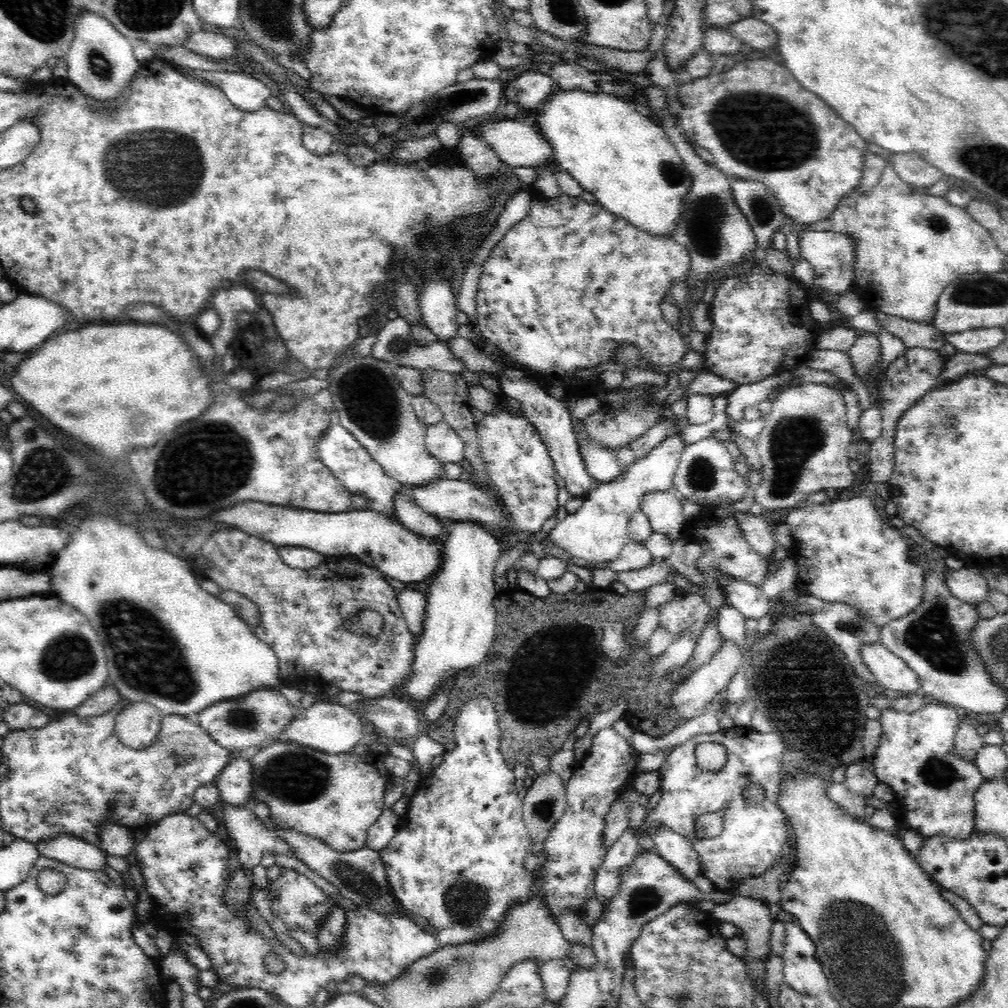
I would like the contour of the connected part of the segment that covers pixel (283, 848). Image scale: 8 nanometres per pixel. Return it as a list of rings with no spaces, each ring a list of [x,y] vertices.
[[[227,805],[222,809],[222,820],[228,831],[228,841],[236,849],[240,867],[253,869],[260,864],[264,854],[282,854],[296,858],[288,841],[276,835],[276,831],[254,813],[252,805]]]

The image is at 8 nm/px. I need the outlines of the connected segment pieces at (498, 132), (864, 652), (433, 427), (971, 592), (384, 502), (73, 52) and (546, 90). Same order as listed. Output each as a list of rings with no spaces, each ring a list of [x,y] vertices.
[[[528,118],[526,122],[518,120],[501,120],[500,122],[479,123],[480,137],[490,146],[494,153],[510,167],[528,167],[534,169],[554,169],[554,150],[548,140],[538,132],[537,127]]]
[[[881,643],[860,646],[860,657],[874,679],[885,689],[906,694],[921,688],[918,675],[902,658],[893,654]]]
[[[444,421],[426,425],[425,445],[428,452],[444,465],[447,462],[460,463],[465,458],[463,440]]]
[[[964,565],[958,570],[944,568],[942,573],[944,573],[946,587],[962,602],[976,608],[977,605],[986,601],[989,588],[980,567]]]
[[[340,423],[329,426],[315,446],[319,459],[340,479],[354,496],[365,502],[365,507],[397,520],[394,511],[394,494],[398,489],[395,480],[384,473],[384,469],[372,455],[356,440],[356,437]]]
[[[82,9],[75,16],[74,26],[75,37],[65,56],[68,81],[72,81],[89,100],[94,99],[98,102],[106,102],[113,98],[119,100],[118,96],[128,92],[126,88],[141,67],[134,57],[134,46],[131,41],[124,37],[112,22],[88,9]]]
[[[526,70],[513,80],[517,90],[518,106],[530,110],[530,114],[538,108],[542,100],[548,98],[554,90],[554,79],[550,75],[537,70]]]

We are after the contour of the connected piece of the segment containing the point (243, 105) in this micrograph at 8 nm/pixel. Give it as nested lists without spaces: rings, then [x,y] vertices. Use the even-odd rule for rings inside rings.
[[[182,69],[184,73],[220,87],[228,100],[246,112],[260,110],[272,96],[272,90],[250,73]]]

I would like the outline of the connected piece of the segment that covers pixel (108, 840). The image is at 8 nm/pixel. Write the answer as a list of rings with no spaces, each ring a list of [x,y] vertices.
[[[106,820],[100,828],[100,842],[98,842],[98,845],[108,855],[122,856],[126,859],[126,856],[134,850],[137,843],[138,841],[136,841],[132,830],[125,826],[118,826],[115,822]]]

